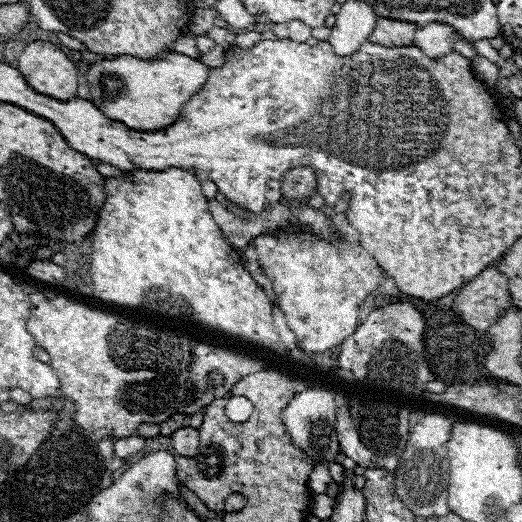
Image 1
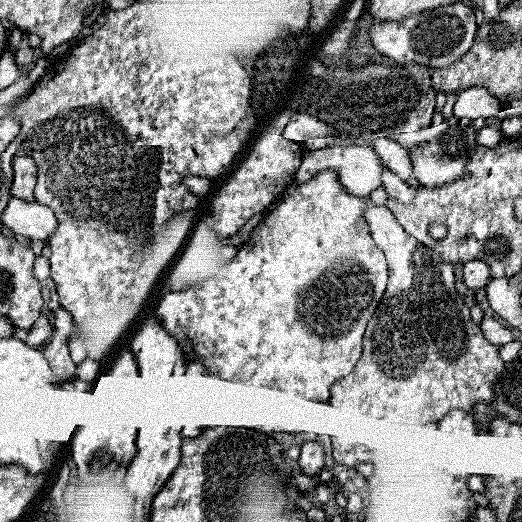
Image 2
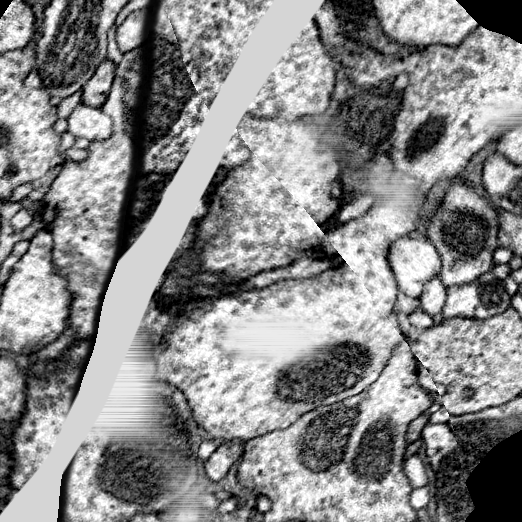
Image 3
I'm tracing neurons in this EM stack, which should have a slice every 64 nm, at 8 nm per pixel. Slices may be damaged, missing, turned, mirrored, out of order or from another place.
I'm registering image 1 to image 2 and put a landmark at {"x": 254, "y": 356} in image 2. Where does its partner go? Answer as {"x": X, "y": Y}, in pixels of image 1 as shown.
{"x": 132, "y": 238}

